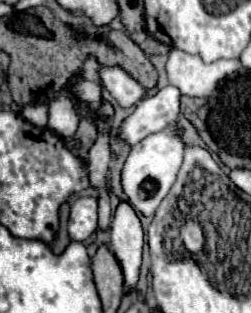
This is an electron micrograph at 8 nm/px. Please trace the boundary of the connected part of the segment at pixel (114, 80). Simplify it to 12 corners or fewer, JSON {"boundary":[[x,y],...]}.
{"boundary":[[100,65],[104,89],[130,109],[146,89],[122,67]]}

